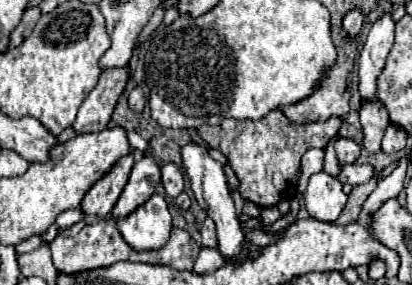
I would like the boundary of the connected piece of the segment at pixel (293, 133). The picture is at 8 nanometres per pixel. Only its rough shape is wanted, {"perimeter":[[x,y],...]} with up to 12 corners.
{"perimeter":[[282,110],[226,118],[198,134],[228,158],[260,208],[296,196],[302,154],[322,124]]}

